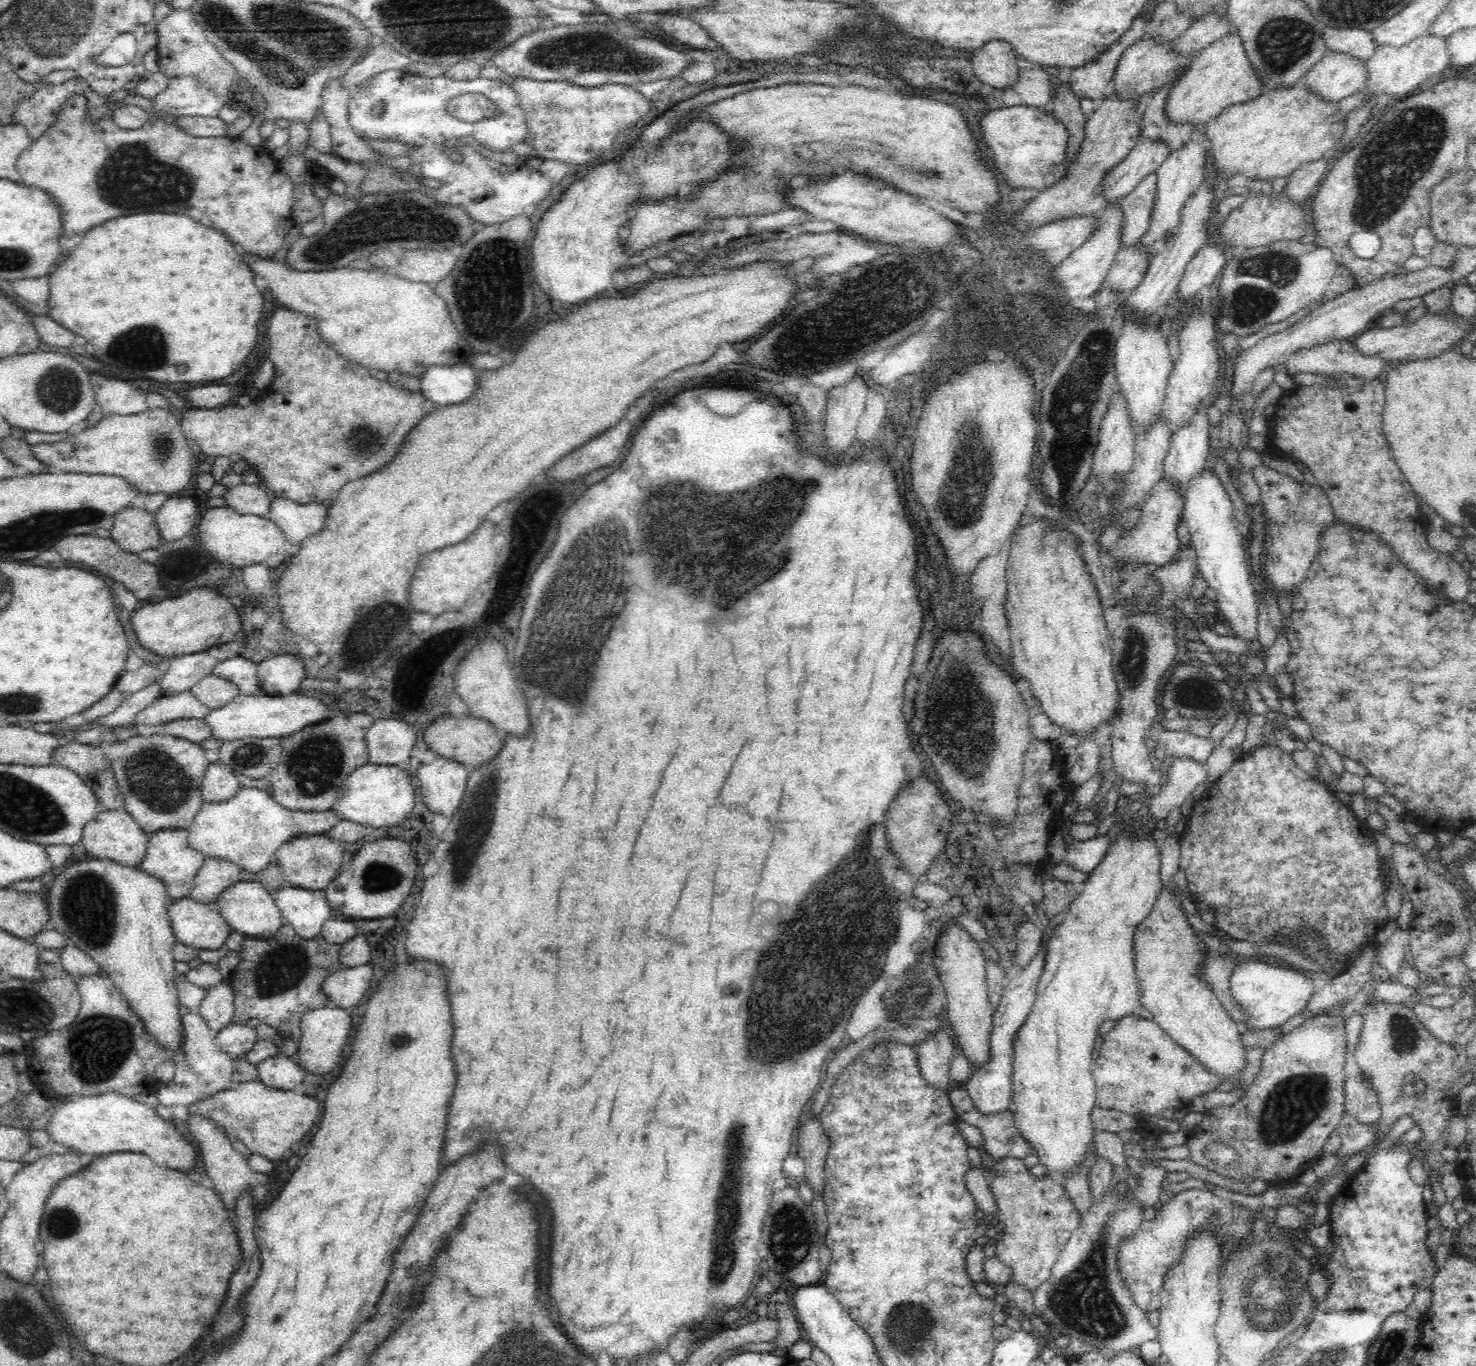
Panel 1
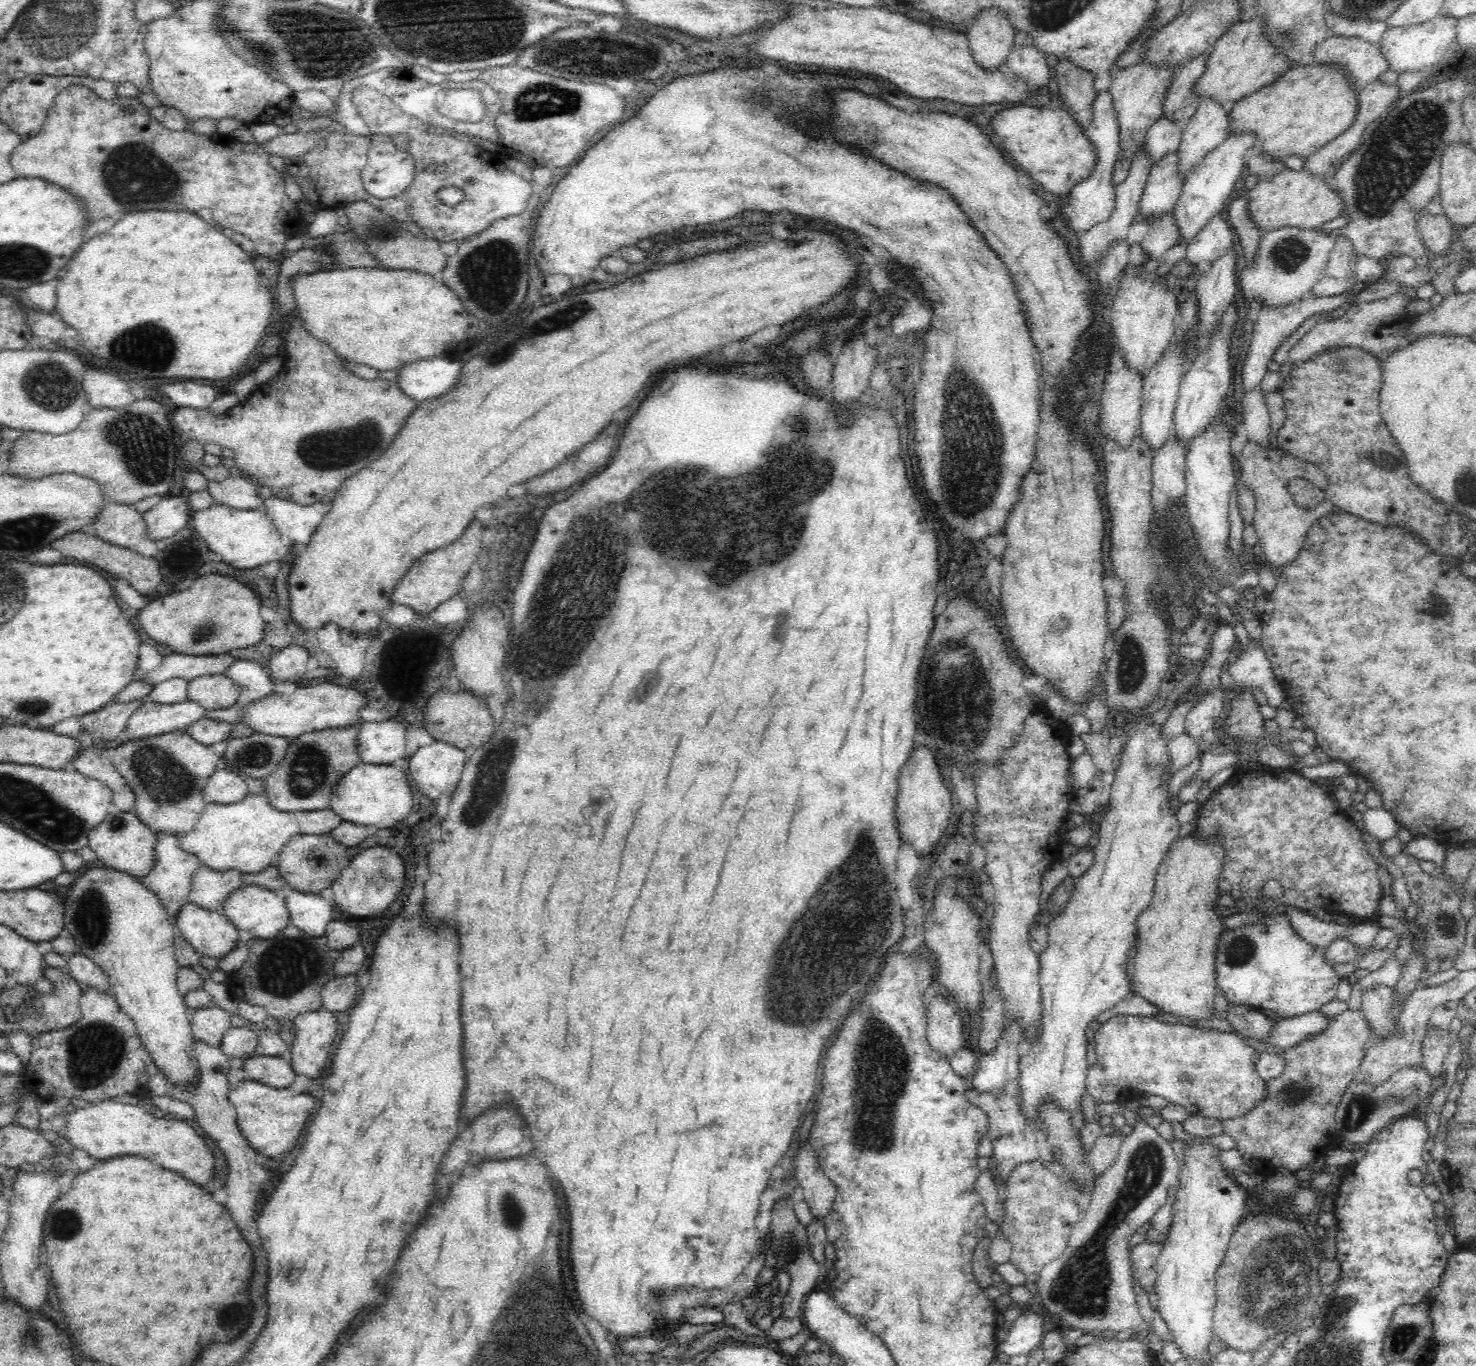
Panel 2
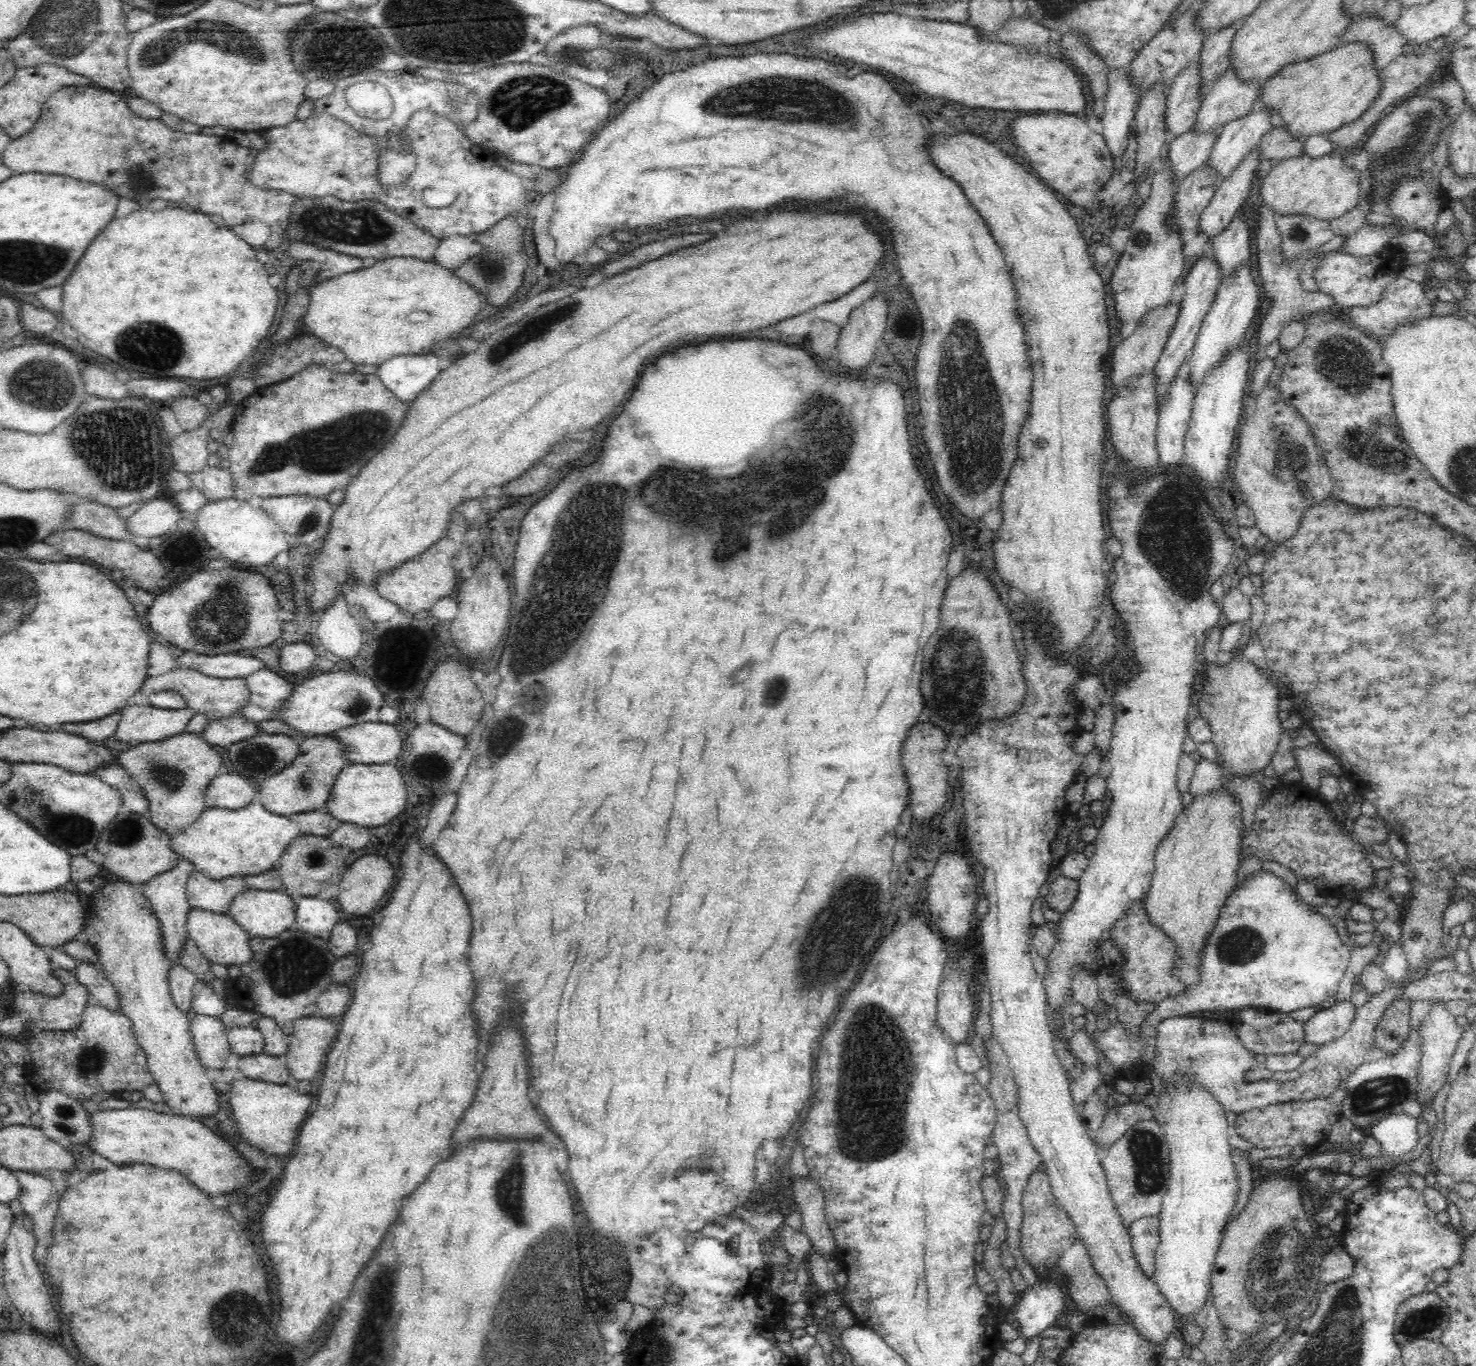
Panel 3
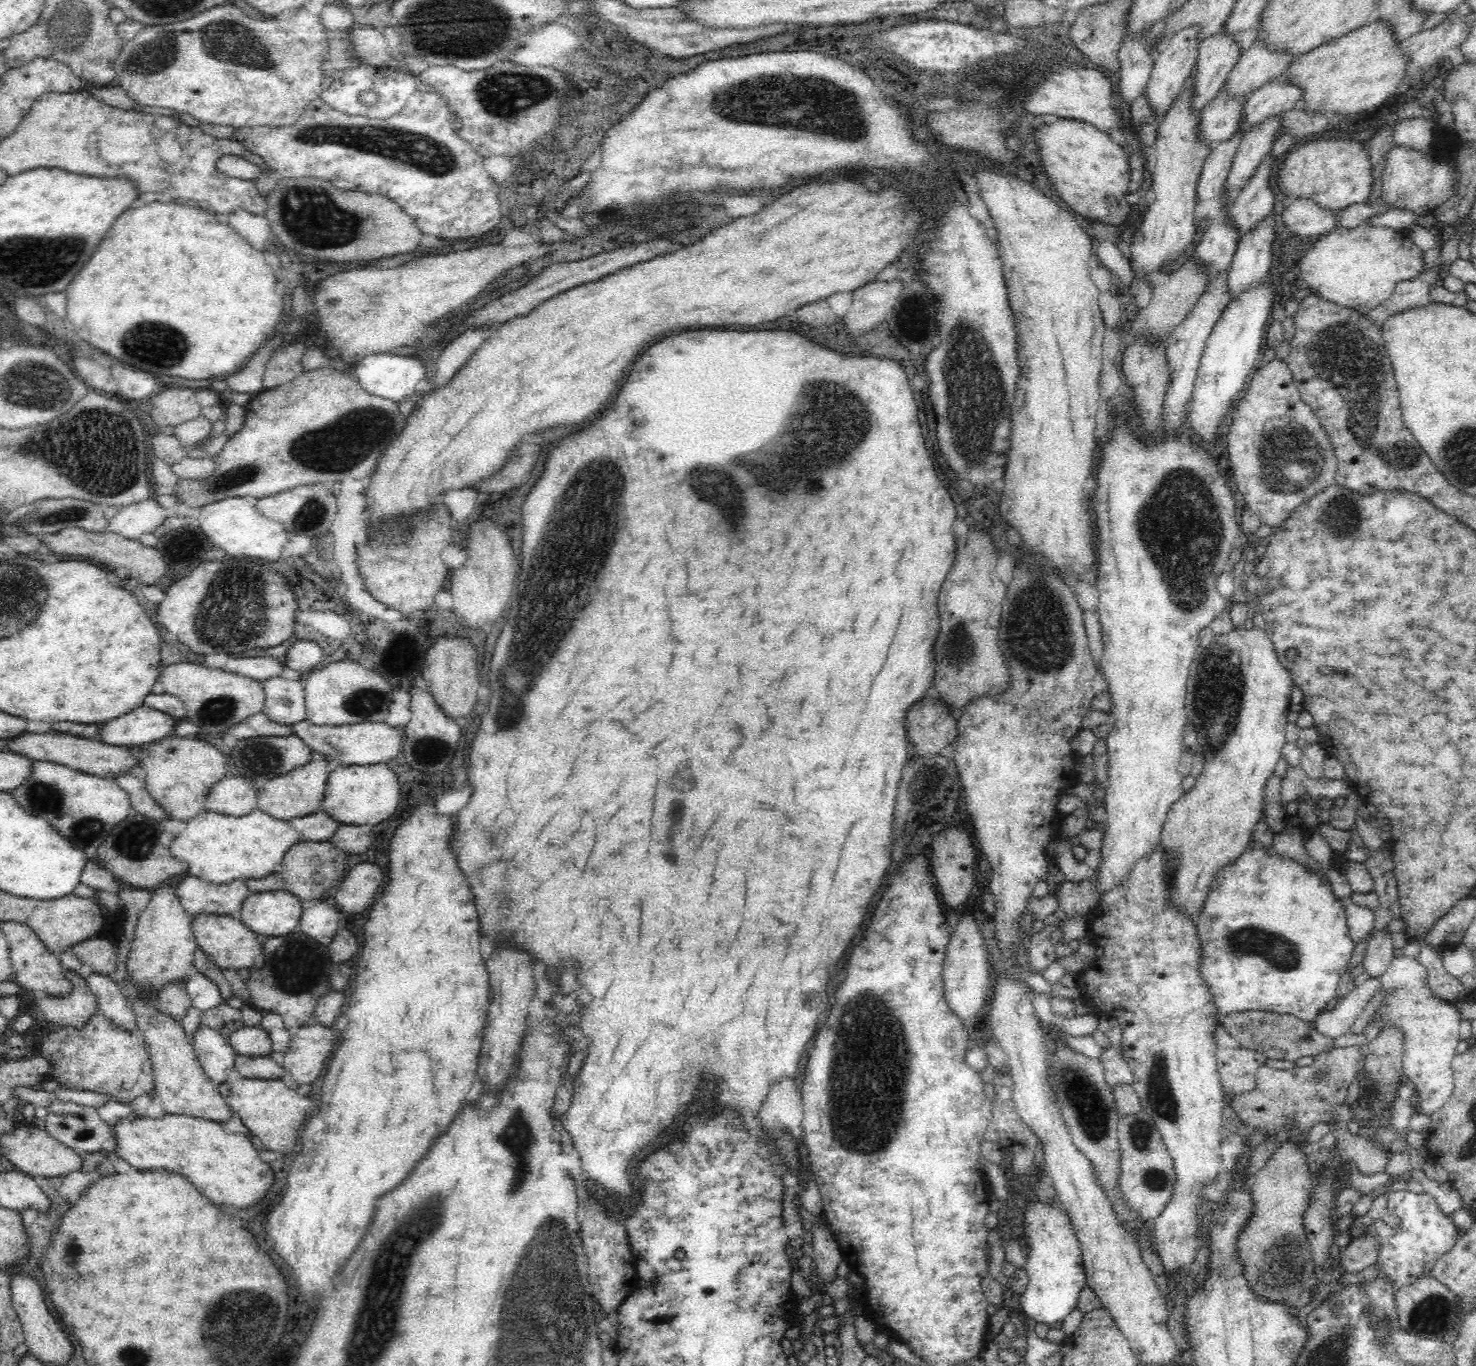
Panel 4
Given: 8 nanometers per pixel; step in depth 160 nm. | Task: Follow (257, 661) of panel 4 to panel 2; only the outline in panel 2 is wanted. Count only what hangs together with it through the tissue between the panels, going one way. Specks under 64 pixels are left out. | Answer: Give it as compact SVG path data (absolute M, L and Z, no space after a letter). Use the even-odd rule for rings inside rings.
M172 652L162 656L162 662L154 670L142 674L138 681L154 686L169 678L178 677L191 681L193 678L206 676L206 674L224 675L226 668L235 659L228 654L196 656Z

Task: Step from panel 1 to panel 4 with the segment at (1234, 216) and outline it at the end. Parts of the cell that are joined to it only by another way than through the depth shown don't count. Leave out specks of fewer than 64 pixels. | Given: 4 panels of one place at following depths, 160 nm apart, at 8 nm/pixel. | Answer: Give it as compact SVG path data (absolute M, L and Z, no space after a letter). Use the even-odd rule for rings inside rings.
M1320 136L1313 141L1301 143L1294 152L1287 154L1278 175L1274 175L1274 180L1286 200L1289 201L1291 196L1296 196L1296 199L1312 199L1320 207L1338 212L1347 206L1366 202L1372 186L1370 164L1360 143L1342 139L1336 141L1334 138L1326 141Z

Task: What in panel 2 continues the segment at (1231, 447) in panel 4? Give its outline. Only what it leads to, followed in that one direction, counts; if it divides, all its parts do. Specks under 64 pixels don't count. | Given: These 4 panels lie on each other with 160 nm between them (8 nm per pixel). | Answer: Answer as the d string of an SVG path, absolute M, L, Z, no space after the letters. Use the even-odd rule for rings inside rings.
M1274 438L1270 443L1272 443L1272 449L1262 449L1256 443L1247 443L1236 457L1235 465L1243 485L1250 487L1256 497L1253 525L1256 527L1259 545L1263 550L1261 563L1275 573L1284 566L1290 566L1294 558L1298 558L1309 528L1335 508L1326 498L1312 509L1298 507L1288 494L1288 482L1295 478L1303 478L1324 492L1329 485L1328 477L1316 465L1296 458L1292 453L1280 452L1280 446L1275 443Z

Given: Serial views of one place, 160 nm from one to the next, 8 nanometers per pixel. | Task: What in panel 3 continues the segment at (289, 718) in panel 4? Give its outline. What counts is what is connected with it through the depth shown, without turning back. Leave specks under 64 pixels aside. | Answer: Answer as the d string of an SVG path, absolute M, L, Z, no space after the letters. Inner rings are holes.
M261 668L244 676L246 687L250 691L248 701L242 706L237 715L254 722L276 718L277 709L283 706L293 690L292 683L286 682L278 673L270 669Z

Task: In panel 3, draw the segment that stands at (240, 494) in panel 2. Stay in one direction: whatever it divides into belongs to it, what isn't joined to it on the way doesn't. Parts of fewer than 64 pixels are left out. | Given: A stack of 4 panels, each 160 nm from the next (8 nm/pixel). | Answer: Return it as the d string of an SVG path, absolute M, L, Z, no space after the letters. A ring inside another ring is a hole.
M210 467L189 473L193 486L205 494L208 501L235 498L235 482L229 469Z

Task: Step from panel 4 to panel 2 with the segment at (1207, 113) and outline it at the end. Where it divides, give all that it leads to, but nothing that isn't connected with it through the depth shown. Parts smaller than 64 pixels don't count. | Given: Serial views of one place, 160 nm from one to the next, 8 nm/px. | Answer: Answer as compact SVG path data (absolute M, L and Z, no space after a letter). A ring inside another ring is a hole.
M1174 152L1150 167L1138 204L1140 218L1151 222L1173 210L1185 181L1178 175L1178 162L1177 152Z

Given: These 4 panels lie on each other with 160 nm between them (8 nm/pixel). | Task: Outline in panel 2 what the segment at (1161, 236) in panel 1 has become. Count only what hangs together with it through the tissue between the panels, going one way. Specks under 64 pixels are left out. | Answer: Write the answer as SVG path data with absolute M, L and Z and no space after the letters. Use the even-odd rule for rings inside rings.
M1210 98L1199 102L1196 114L1190 118L1180 136L1177 149L1180 179L1184 177L1185 180L1210 152L1214 152L1229 137L1229 117L1233 104L1217 104Z

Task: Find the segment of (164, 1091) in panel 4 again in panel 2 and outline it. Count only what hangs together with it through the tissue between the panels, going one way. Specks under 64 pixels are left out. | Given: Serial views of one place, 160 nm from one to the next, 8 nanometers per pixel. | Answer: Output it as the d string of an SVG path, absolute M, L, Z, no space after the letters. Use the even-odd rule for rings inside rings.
M159 834L154 846L154 862L152 862L152 868L150 872L141 878L132 876L121 870L112 869L110 867L94 866L93 868L86 868L85 872L82 872L78 877L74 879L74 882L70 884L66 892L66 898L62 900L62 905L64 905L64 933L67 936L74 938L78 947L80 947L79 953L85 954L88 958L91 958L105 973L108 977L108 985L110 985L109 992L115 996L118 1001L122 1012L125 1012L132 1020L135 1022L138 1034L142 1040L142 1045L144 1049L150 1053L152 1061L155 1062L156 1067L159 1071L164 1073L164 1076L168 1079L168 1082L172 1084L194 1084L196 1078L199 1076L198 1061L196 1059L194 1049L194 1042L191 1021L190 1021L190 1011L184 1004L183 996L177 987L176 977L179 969L179 964L177 963L175 957L175 946L174 946L174 917L176 912L182 908L182 905L186 903L188 894L191 890L192 877L194 876L196 870L199 868L201 862L195 854L190 854L180 847L179 843L180 836L176 834Z

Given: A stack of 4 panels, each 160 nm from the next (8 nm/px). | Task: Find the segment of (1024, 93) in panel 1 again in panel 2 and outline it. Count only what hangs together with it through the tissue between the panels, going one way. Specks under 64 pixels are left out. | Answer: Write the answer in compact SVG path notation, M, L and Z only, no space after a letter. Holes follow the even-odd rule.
M1034 45L1019 48L1014 46L1008 55L1006 65L1015 76L1027 84L1031 92L1041 89L1050 80L1046 54L1040 53Z

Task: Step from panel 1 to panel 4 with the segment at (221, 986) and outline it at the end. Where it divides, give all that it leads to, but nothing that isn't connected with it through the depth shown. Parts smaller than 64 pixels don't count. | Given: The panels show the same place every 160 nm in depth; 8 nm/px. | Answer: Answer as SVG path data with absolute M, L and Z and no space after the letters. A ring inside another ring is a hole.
M203 1025L198 1026L192 1036L192 1046L204 1073L215 1086L227 1082L229 1072L235 1069L237 1056L229 1044L229 1038Z

